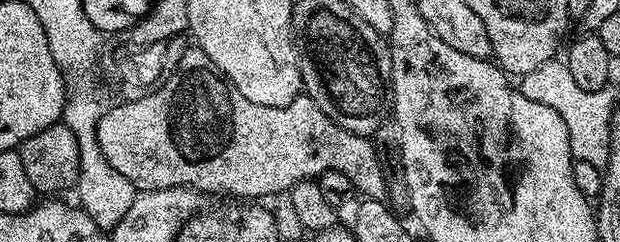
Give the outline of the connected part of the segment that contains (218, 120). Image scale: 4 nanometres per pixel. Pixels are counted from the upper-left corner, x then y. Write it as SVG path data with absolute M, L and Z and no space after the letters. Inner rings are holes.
M199 48L191 49L181 56L176 71L172 75L169 73L163 79L162 84L157 85L151 92L141 93L136 96L133 102L124 102L121 106L110 107L109 110L107 107L101 113L96 135L98 136L98 144L102 148L102 156L106 156L110 168L114 168L114 172L122 172L122 176L126 176L126 180L130 180L130 184L134 184L137 191L165 190L175 186L190 186L205 195L234 194L237 197L235 199L238 200L268 200L264 198L270 197L271 194L280 194L283 190L284 193L291 191L294 184L319 179L320 175L327 170L334 170L342 172L345 176L350 176L357 195L364 198L386 199L387 188L384 186L383 166L376 155L371 137L363 134L351 134L349 130L344 130L338 124L334 124L330 120L330 116L326 116L326 112L322 112L322 108L318 108L318 104L314 99L307 96L298 97L290 105L282 108L270 108L262 104L254 104L250 100L246 100L246 96L242 96L242 92L238 92L238 88L232 86L232 83L224 77L221 70L214 64L214 60L210 60L210 56L206 56L206 52L202 52Z

